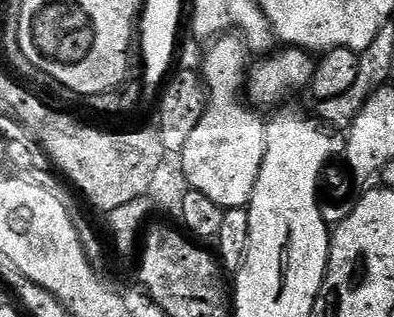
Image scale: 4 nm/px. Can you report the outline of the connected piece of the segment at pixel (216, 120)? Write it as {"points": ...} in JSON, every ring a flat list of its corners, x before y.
{"points":[[237,33,214,38,206,47,209,48,205,51,205,67,213,71,213,76,207,79,203,121,195,125,187,145,179,152,181,171,192,190,211,197,211,201,220,207,248,208,259,169,263,165,267,126,266,120,261,120,262,116,241,96,245,86,243,72,250,66,251,55]]}

